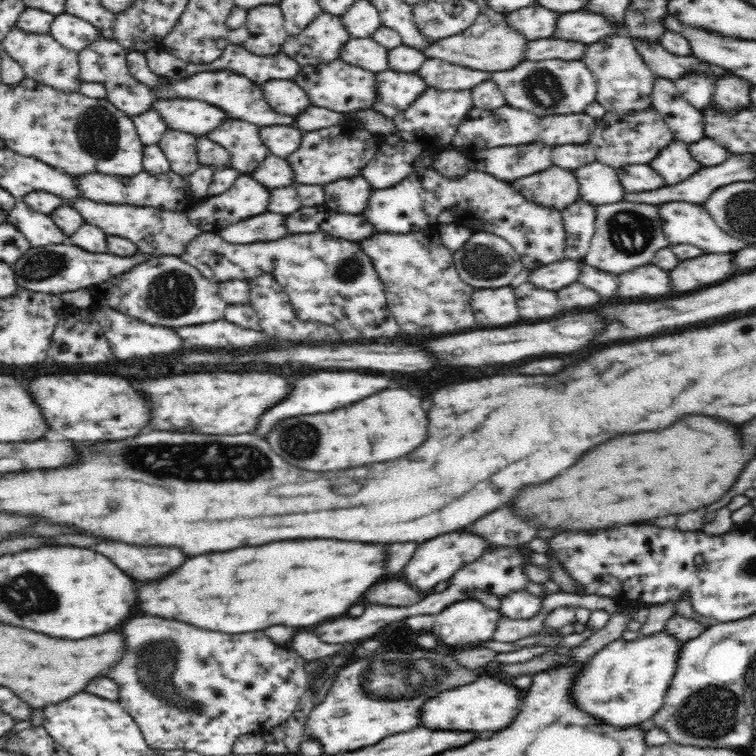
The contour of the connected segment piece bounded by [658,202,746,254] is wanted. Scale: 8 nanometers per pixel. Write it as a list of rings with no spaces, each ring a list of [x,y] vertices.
[[[668,202],[660,204],[664,234],[670,244],[696,244],[704,252],[736,252],[744,248],[744,240],[730,236],[714,224],[710,214],[698,204]]]

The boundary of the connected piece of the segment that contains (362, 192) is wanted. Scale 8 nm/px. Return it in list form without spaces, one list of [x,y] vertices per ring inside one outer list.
[[[351,176],[332,182],[332,184],[326,184],[324,192],[326,192],[326,204],[330,208],[338,208],[340,212],[360,214],[368,204],[372,188],[368,186],[364,178]]]

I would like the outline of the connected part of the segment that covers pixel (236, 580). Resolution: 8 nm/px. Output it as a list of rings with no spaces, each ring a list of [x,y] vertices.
[[[286,540],[286,542],[272,542],[272,544],[264,544],[264,546],[254,546],[254,548],[236,548],[232,552],[216,552],[216,554],[204,554],[204,556],[196,556],[184,562],[184,566],[180,566],[180,570],[176,570],[172,576],[160,580],[160,582],[150,582],[150,584],[140,584],[138,590],[138,608],[144,614],[150,616],[162,616],[162,618],[172,618],[172,620],[180,620],[180,622],[188,622],[194,624],[198,628],[206,628],[208,631],[224,632],[227,634],[240,634],[240,632],[254,632],[254,630],[263,631],[268,626],[276,626],[276,624],[284,624],[284,626],[294,626],[294,628],[304,628],[304,626],[314,626],[320,624],[324,620],[330,618],[340,618],[344,616],[354,604],[358,604],[358,600],[362,598],[362,594],[372,588],[374,584],[380,582],[380,578],[384,580],[388,576],[386,572],[386,550],[382,544],[362,544],[362,542],[348,542],[348,540]]]

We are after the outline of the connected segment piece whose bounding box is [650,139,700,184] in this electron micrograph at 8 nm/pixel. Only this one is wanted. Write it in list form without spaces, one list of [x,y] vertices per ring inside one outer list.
[[[674,139],[659,152],[656,160],[652,160],[650,165],[658,174],[662,174],[662,178],[668,184],[676,184],[676,182],[684,180],[688,174],[698,172],[698,168],[700,168],[696,164],[696,160],[692,160],[688,150],[688,143]]]

